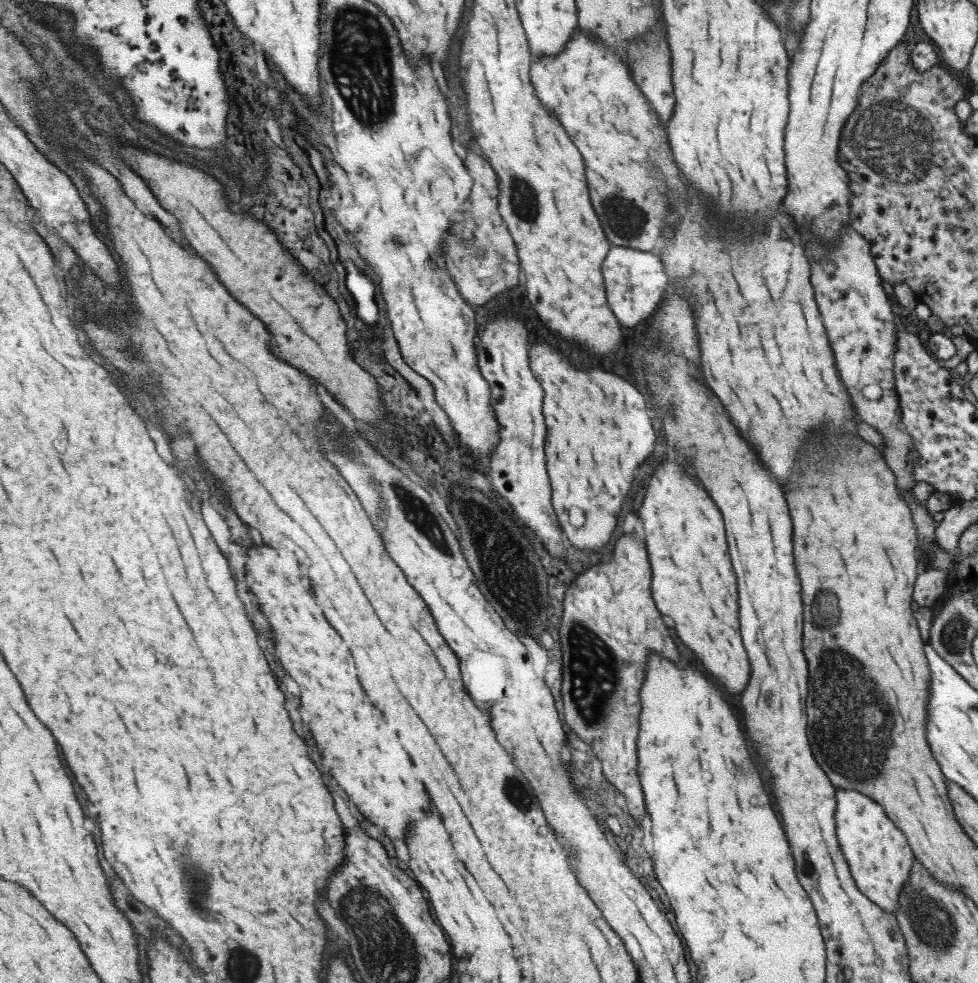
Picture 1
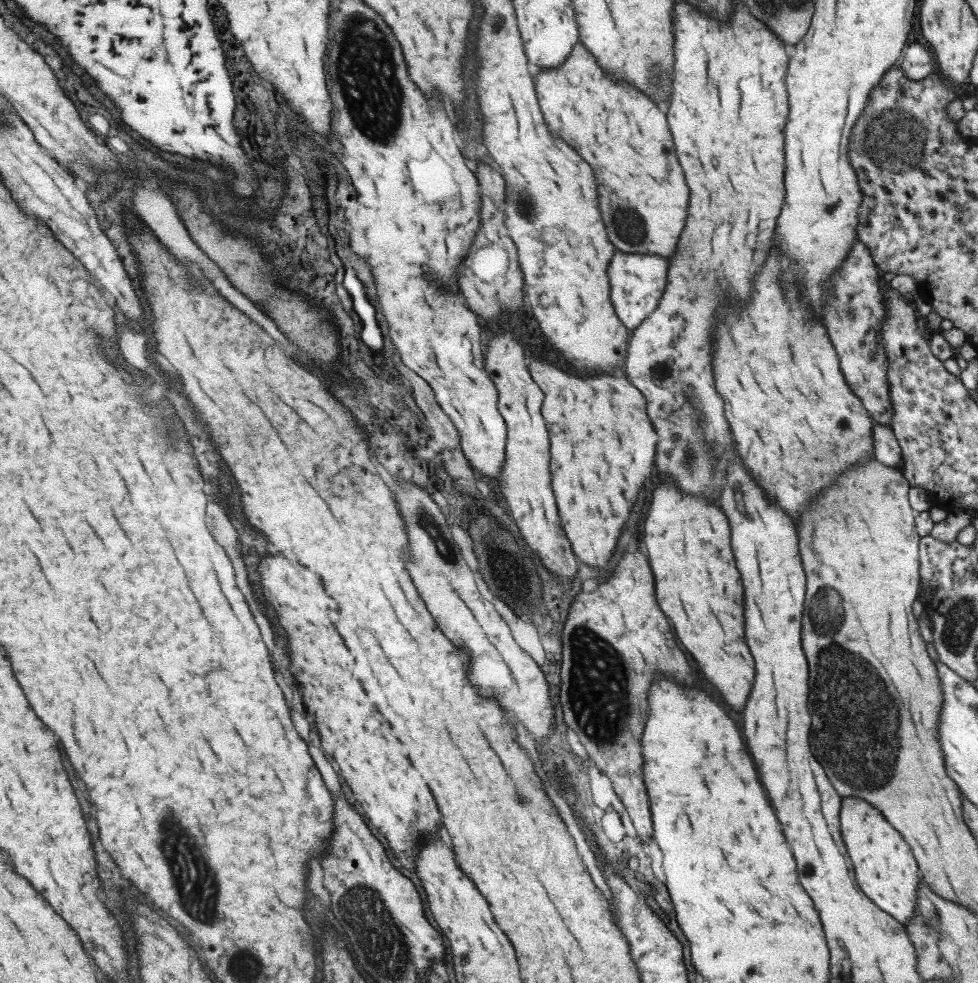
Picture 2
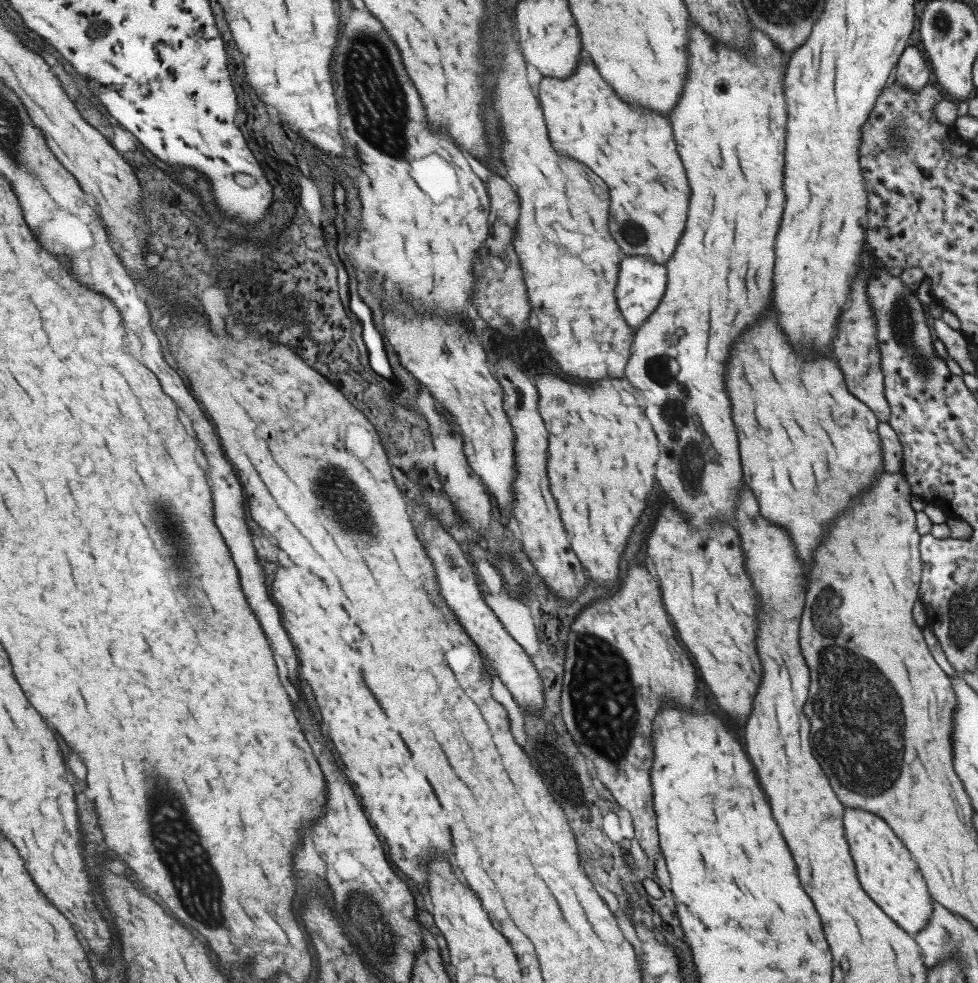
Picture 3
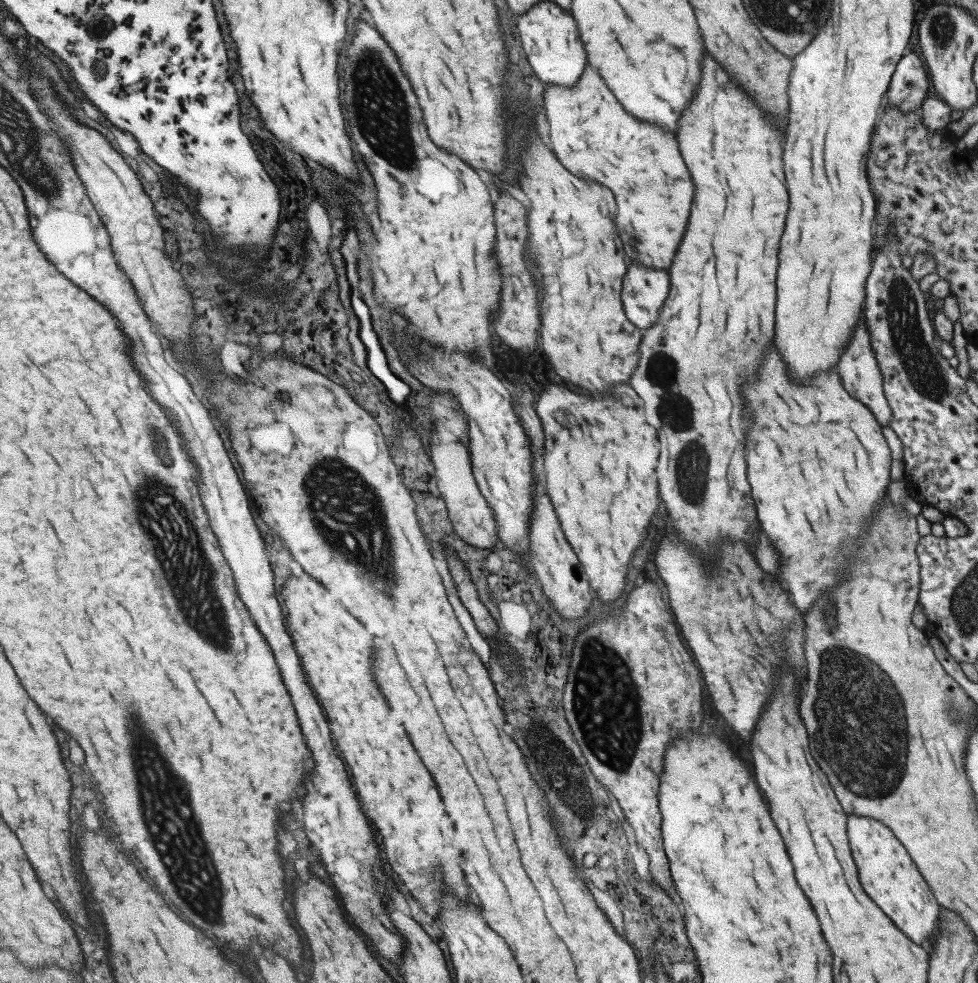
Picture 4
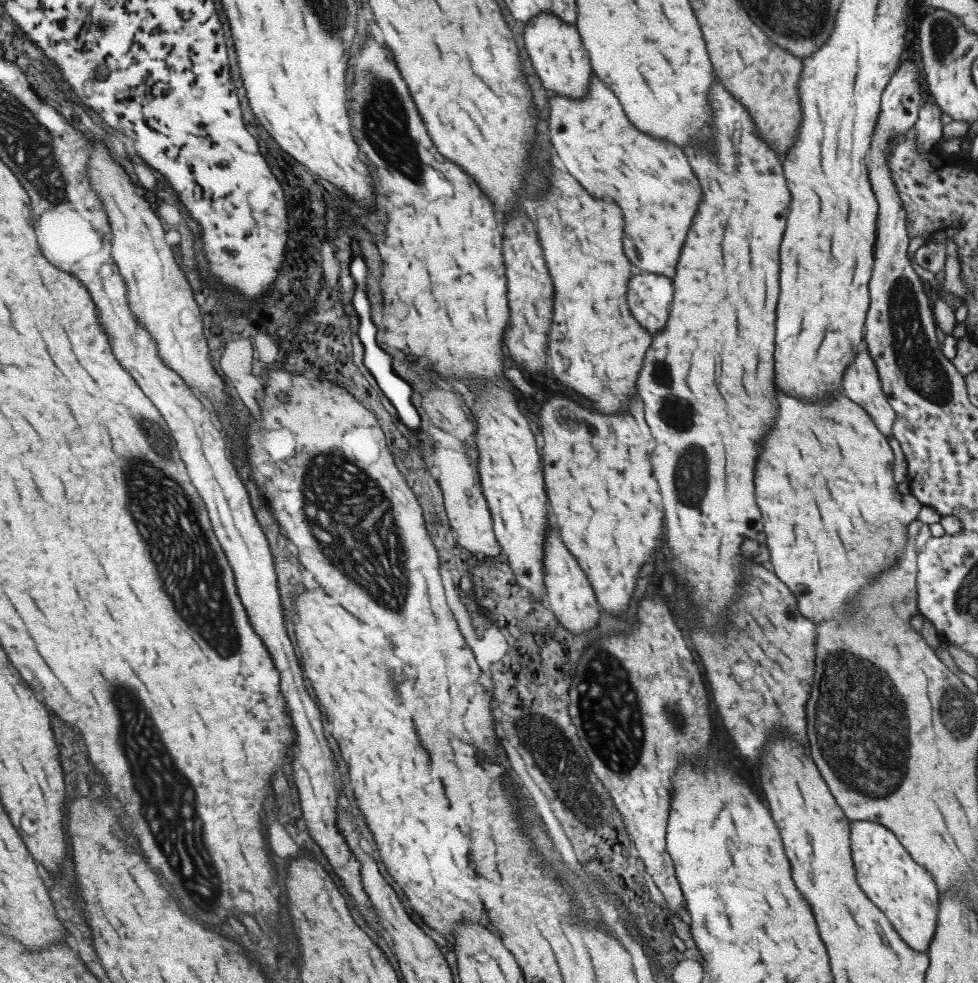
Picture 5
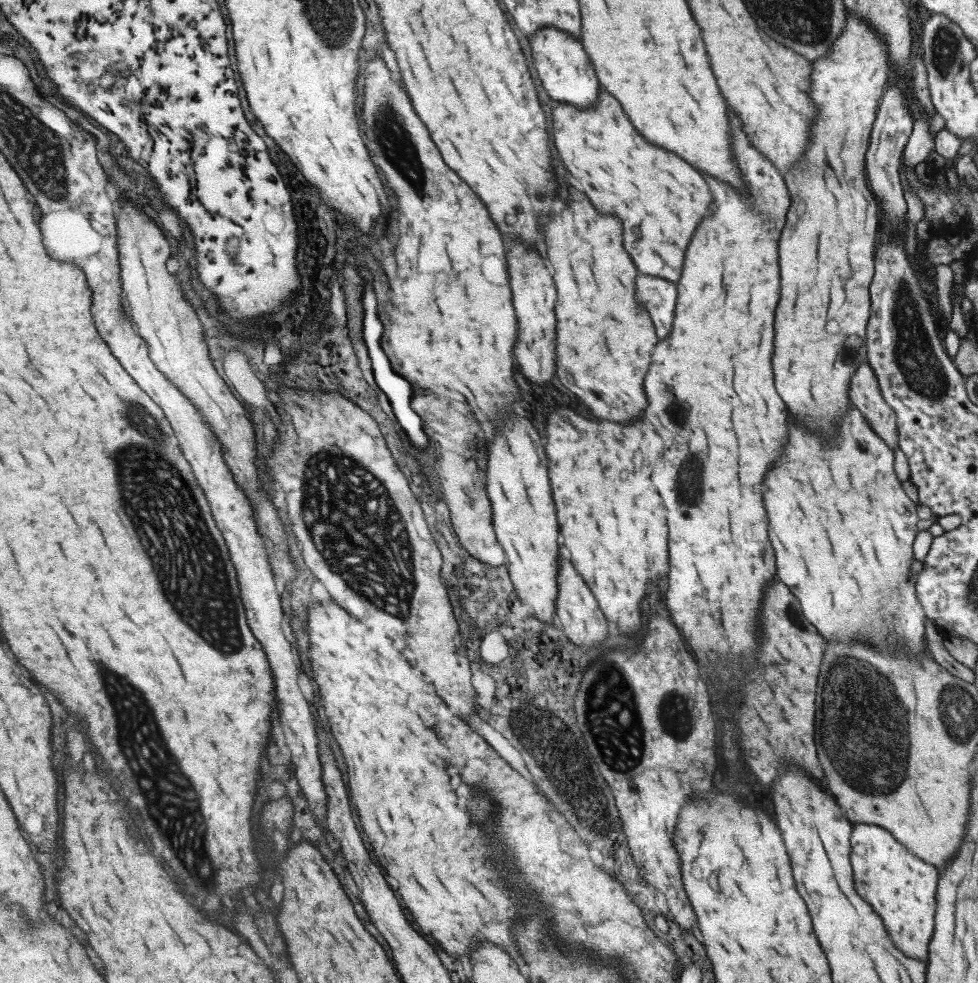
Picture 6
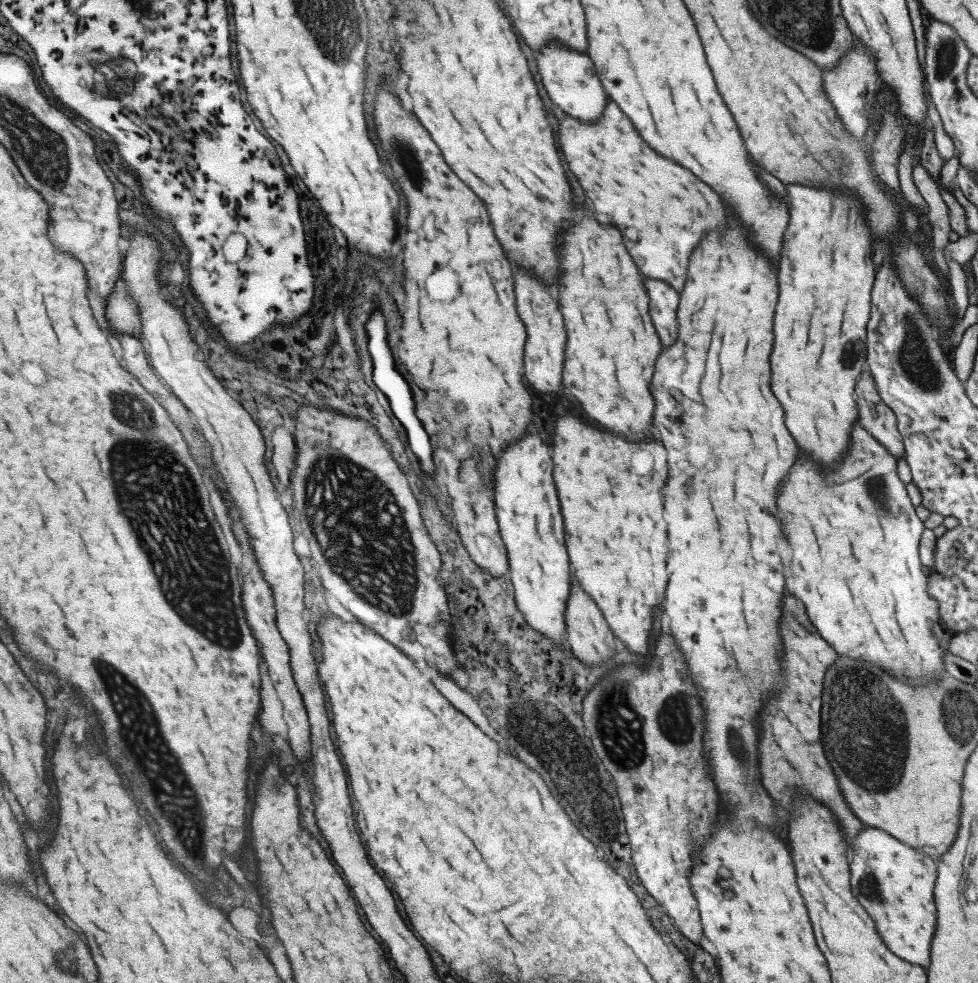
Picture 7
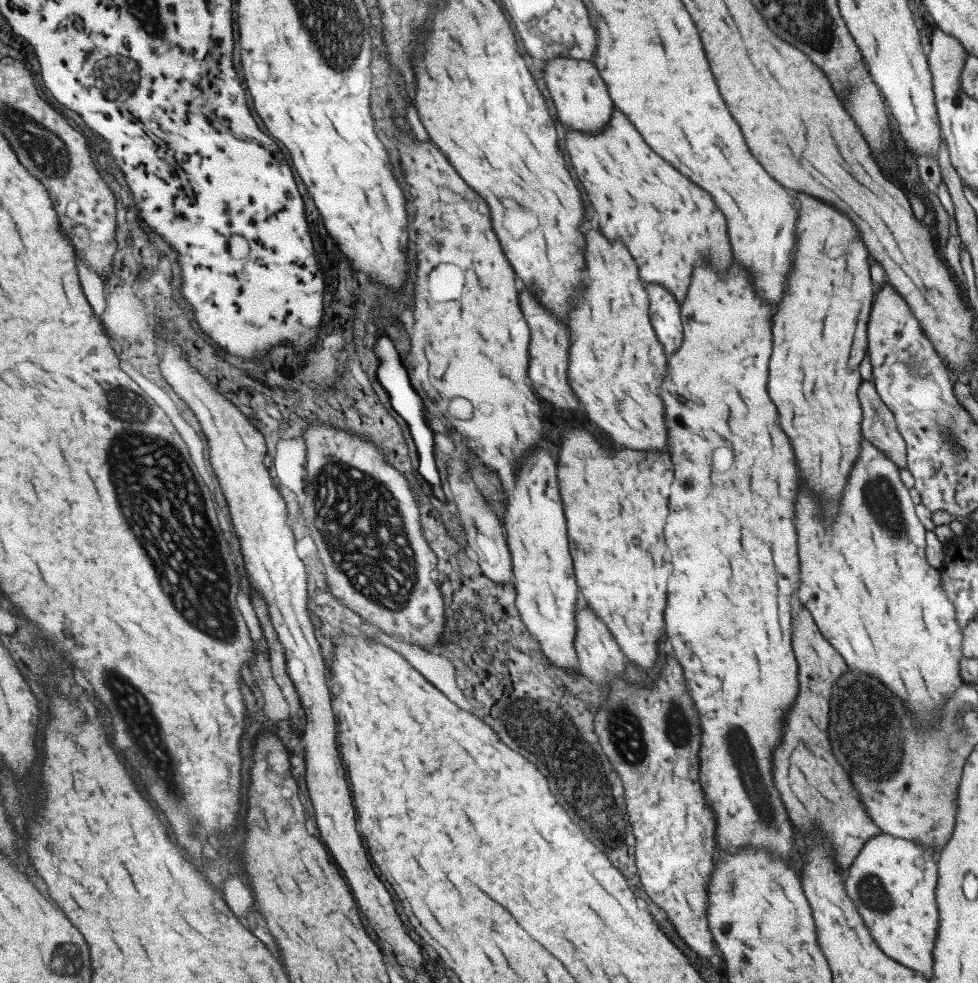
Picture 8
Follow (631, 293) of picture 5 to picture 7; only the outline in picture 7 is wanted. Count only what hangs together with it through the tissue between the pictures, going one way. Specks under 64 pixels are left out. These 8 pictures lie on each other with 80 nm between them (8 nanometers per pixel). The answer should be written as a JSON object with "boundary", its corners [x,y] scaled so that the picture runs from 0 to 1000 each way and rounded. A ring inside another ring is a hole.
{"boundary":[[[656,282],[663,303],[663,319],[678,353],[686,352],[692,342],[693,297],[680,287]]]}

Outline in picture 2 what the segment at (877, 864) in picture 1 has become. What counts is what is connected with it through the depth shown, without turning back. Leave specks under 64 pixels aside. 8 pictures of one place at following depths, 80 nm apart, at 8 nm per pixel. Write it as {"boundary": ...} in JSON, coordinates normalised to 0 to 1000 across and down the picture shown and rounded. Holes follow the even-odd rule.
{"boundary":[[[880,812],[859,813],[857,831],[859,849],[864,860],[866,871],[872,881],[872,889],[878,905],[899,926],[905,927],[910,933],[913,933],[924,942],[934,932],[935,922],[937,921],[937,903],[941,896],[940,885],[928,859],[894,820],[884,816],[884,814],[880,814]]]}

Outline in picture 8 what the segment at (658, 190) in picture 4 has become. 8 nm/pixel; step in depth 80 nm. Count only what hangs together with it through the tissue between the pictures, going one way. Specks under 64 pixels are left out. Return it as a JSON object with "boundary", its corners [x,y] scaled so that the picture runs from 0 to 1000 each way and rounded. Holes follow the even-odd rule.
{"boundary":[[[633,111],[625,113],[621,126],[607,137],[580,131],[578,153],[584,161],[586,177],[592,181],[610,218],[615,238],[623,244],[631,242],[637,246],[649,262],[647,267],[653,273],[655,287],[680,291],[696,311],[707,273],[715,264],[713,260],[727,260],[725,264],[733,275],[745,271],[747,254],[741,222],[731,212],[727,199],[668,157],[654,134]]]}

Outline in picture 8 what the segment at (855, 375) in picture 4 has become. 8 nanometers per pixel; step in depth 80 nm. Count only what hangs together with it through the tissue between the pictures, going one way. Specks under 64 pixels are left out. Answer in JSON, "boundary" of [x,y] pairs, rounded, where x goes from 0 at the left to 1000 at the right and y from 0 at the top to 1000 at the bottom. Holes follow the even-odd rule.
{"boundary":[[[879,389],[876,405],[880,416],[879,440],[893,451],[917,476],[926,476],[924,448],[917,439],[912,419],[903,411],[889,389]]]}

